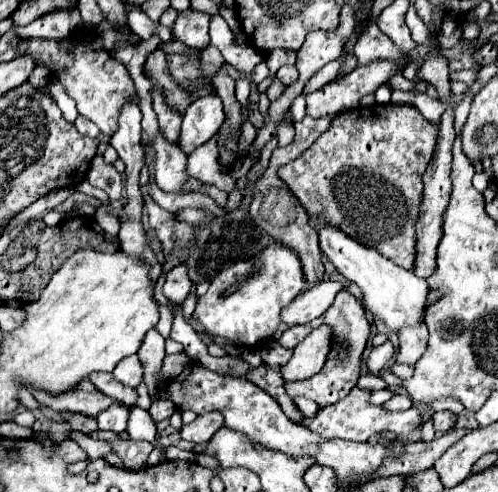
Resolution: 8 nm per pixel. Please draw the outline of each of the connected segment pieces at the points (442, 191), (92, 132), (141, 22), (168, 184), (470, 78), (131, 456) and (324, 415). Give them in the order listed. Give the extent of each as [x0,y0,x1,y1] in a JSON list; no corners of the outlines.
[[413,108,455,278],[74,115,111,145],[127,8,173,44],[149,132,187,192],[450,68,478,88],[91,432,153,468],[301,386,421,442]]

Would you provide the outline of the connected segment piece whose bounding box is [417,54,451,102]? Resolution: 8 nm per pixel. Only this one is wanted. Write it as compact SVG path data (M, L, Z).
M437 54L437 56L429 56L427 62L423 64L423 68L417 74L421 80L429 82L435 86L439 100L447 102L451 98L451 88L449 88L449 68L447 68L447 60Z

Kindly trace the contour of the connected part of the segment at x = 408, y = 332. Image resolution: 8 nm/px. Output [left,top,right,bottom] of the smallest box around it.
[397,326,427,364]

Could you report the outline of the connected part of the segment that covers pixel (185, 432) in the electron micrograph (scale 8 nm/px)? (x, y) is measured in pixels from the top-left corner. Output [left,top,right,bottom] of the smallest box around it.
[179,412,223,444]

